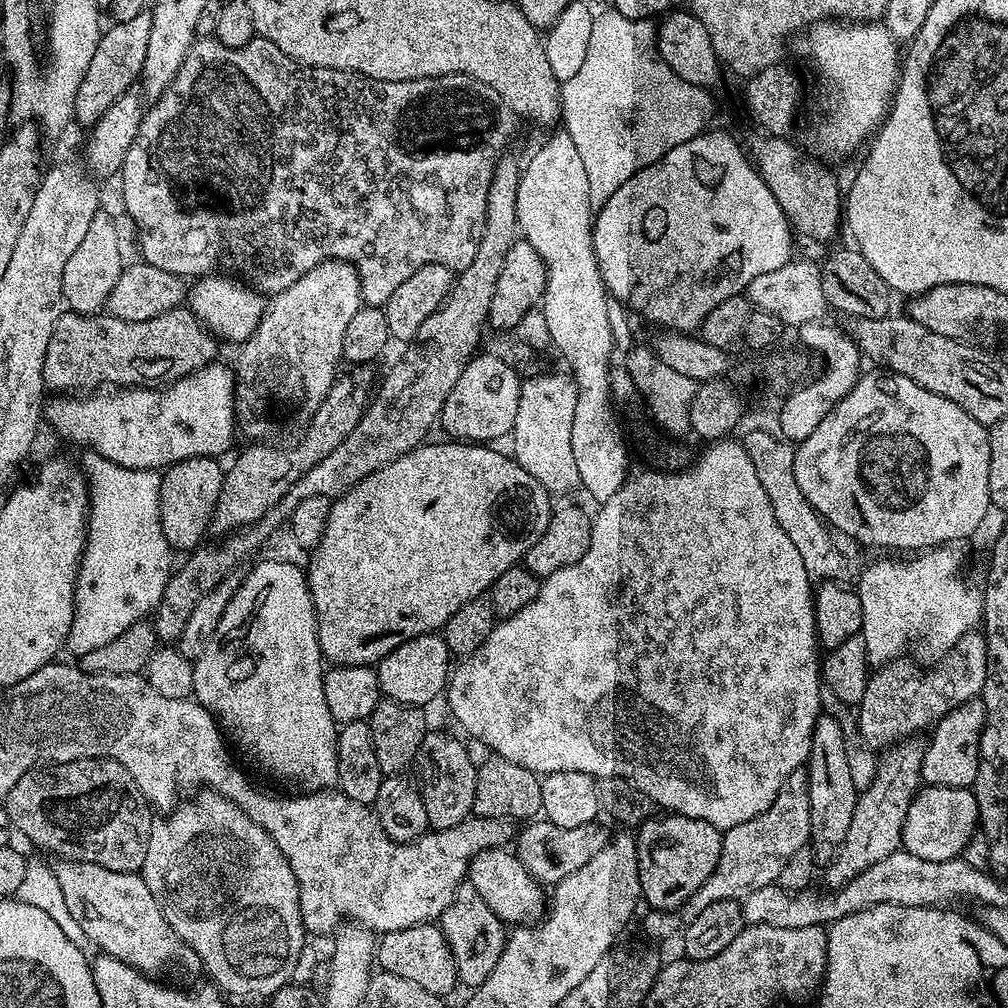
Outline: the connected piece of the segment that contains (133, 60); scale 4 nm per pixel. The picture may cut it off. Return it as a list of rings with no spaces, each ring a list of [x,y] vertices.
[[[145,10],[138,14],[138,18],[122,20],[111,26],[113,28],[103,29],[98,46],[94,50],[94,58],[90,60],[90,66],[86,70],[86,78],[78,90],[74,117],[77,125],[80,123],[95,126],[102,118],[102,114],[106,114],[106,110],[110,110],[110,106],[114,106],[118,98],[122,98],[130,91],[135,85],[132,83],[135,80],[137,83],[141,79],[144,71],[146,46],[150,43],[152,26],[151,11]]]

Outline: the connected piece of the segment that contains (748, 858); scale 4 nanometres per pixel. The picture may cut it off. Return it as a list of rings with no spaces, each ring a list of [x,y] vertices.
[[[799,768],[798,770],[794,770],[794,774],[790,774],[790,778],[786,778],[782,790],[778,790],[774,802],[767,810],[754,818],[750,818],[750,822],[742,822],[738,826],[729,828],[723,833],[720,861],[714,870],[714,874],[710,874],[710,878],[706,878],[706,882],[702,882],[702,886],[685,902],[683,908],[675,912],[645,911],[645,930],[648,931],[654,939],[664,940],[667,936],[674,935],[676,931],[676,935],[681,931],[682,921],[687,922],[698,918],[698,914],[702,914],[702,910],[706,910],[706,906],[710,906],[710,902],[722,902],[723,900],[743,901],[746,894],[754,894],[754,890],[762,890],[762,886],[770,886],[771,884],[777,883],[782,874],[782,866],[786,866],[786,861],[788,861],[797,850],[805,848],[809,840],[810,794],[808,793],[808,773],[804,768]]]

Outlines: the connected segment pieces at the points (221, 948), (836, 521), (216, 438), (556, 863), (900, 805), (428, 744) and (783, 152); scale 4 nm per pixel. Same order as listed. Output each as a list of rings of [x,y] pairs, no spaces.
[[[211,790],[205,791],[203,794],[205,796],[197,804],[181,803],[165,815],[168,817],[161,824],[160,821],[153,823],[142,875],[146,886],[150,888],[150,893],[154,896],[155,902],[161,908],[166,922],[173,927],[174,933],[178,934],[178,938],[184,940],[193,949],[197,961],[202,966],[204,963],[204,968],[208,971],[210,978],[208,980],[221,993],[227,994],[229,992],[232,996],[264,996],[264,998],[268,998],[295,977],[292,975],[296,972],[296,963],[299,962],[300,955],[304,952],[306,933],[300,913],[300,887],[296,881],[294,870],[290,870],[288,860],[282,854],[282,850],[278,850],[274,838],[270,836],[266,829],[258,826],[258,822],[254,822],[254,818],[246,815],[235,802],[227,800],[225,796],[220,796]]]
[[[865,371],[830,414],[814,426],[810,438],[795,445],[794,475],[798,489],[840,536],[849,536],[872,548],[931,550],[974,535],[992,504],[989,429],[970,418],[950,398],[910,382],[902,374],[871,371]]]
[[[213,362],[202,366],[197,372],[191,372],[188,376],[182,376],[178,380],[173,380],[167,386],[112,386],[107,390],[96,390],[91,394],[60,394],[49,399],[43,405],[42,416],[48,424],[64,440],[73,440],[76,444],[81,444],[88,452],[97,452],[102,458],[110,458],[110,462],[118,462],[118,466],[123,468],[150,468],[153,470],[164,470],[176,464],[179,460],[194,458],[195,456],[210,456],[213,458],[223,457],[223,452],[232,444],[232,435],[237,435],[238,425],[236,422],[236,377],[233,369],[228,368],[221,362]]]
[[[536,818],[531,822],[525,823],[524,828],[519,829],[518,835],[514,840],[514,851],[516,857],[526,866],[530,873],[539,884],[545,886],[555,886],[562,882],[562,878],[570,878],[574,870],[582,870],[602,846],[606,846],[610,839],[610,832],[600,825],[600,822],[593,822],[586,826],[554,826],[546,818]]]
[[[909,738],[892,745],[879,757],[873,784],[857,795],[854,818],[850,818],[850,830],[846,830],[846,842],[842,842],[836,857],[823,869],[829,889],[846,886],[846,882],[858,878],[858,874],[874,866],[874,862],[882,862],[882,858],[890,858],[890,854],[901,851],[906,810],[910,810],[910,802],[922,784],[920,771],[925,747],[923,739]]]
[[[429,730],[424,735],[422,746],[418,746],[414,768],[420,781],[420,793],[426,806],[429,829],[453,828],[472,816],[477,767],[477,761],[472,761],[467,746],[458,737],[436,730]]]
[[[760,134],[750,147],[755,167],[799,235],[801,232],[812,240],[832,240],[842,228],[842,184],[840,188],[830,169],[820,164],[804,164],[799,150],[790,141],[782,136]]]

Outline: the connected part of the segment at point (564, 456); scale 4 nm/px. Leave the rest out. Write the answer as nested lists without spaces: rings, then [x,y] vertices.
[[[568,374],[528,376],[520,386],[518,418],[514,418],[510,433],[510,452],[522,470],[526,470],[526,474],[534,474],[534,478],[538,478],[550,494],[577,491],[581,487],[570,444],[574,406],[578,403],[576,389],[574,380]]]

